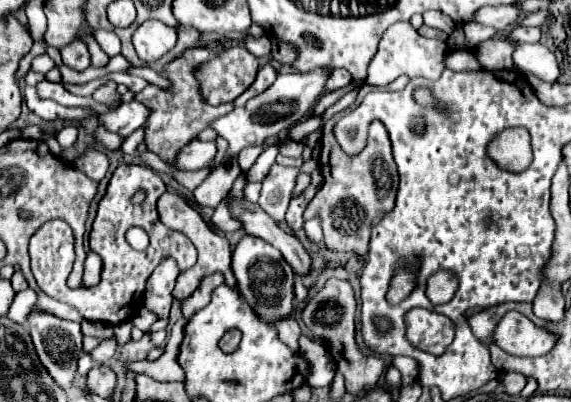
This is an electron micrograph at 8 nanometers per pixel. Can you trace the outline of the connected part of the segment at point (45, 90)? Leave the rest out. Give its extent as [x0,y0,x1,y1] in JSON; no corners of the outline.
[37,81,109,114]

